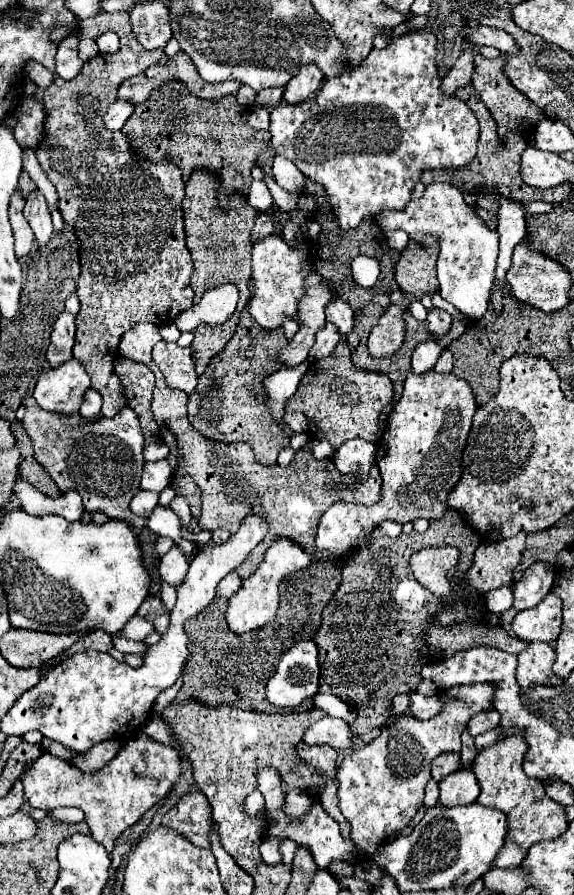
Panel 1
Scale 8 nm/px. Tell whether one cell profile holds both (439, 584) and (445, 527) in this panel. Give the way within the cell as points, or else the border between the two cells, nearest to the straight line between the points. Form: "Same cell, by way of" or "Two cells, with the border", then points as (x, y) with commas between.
Two cells, with the border (415, 554), (419, 551), (422, 551), (423, 549), (436, 546), (454, 546), (458, 548), (460, 553)

